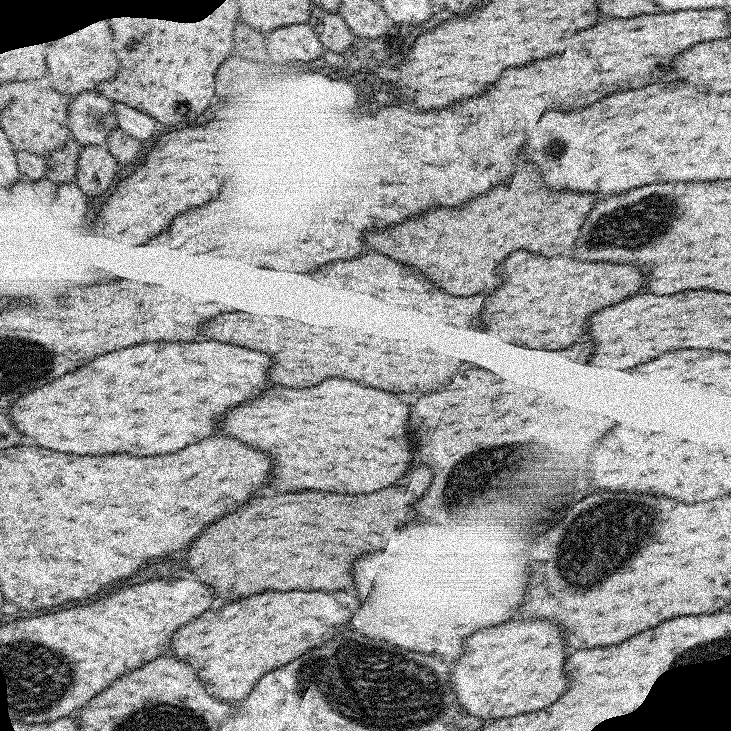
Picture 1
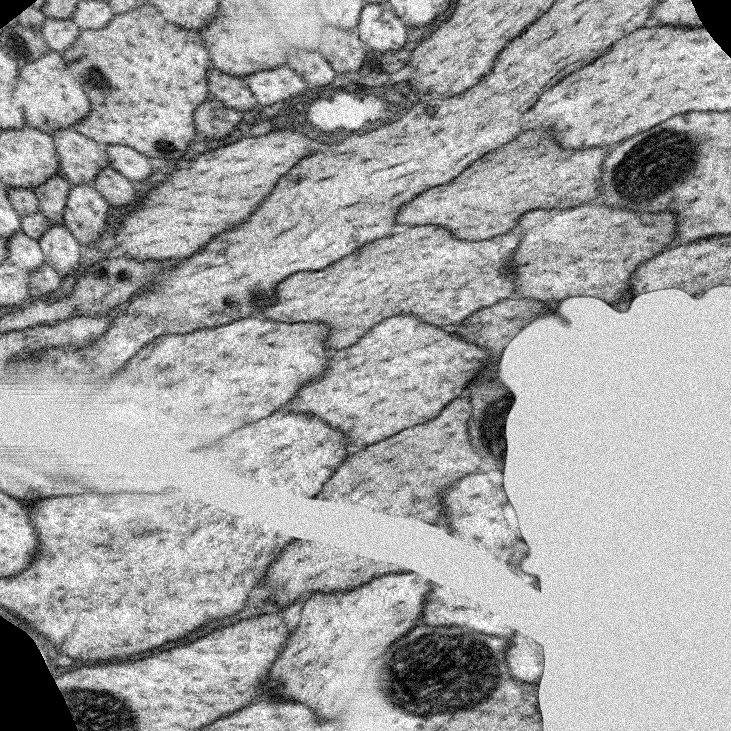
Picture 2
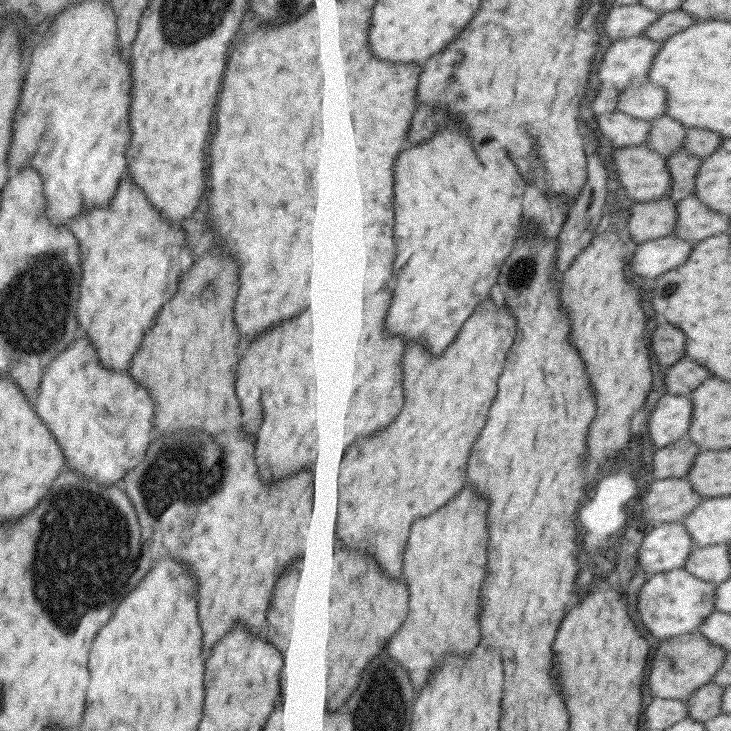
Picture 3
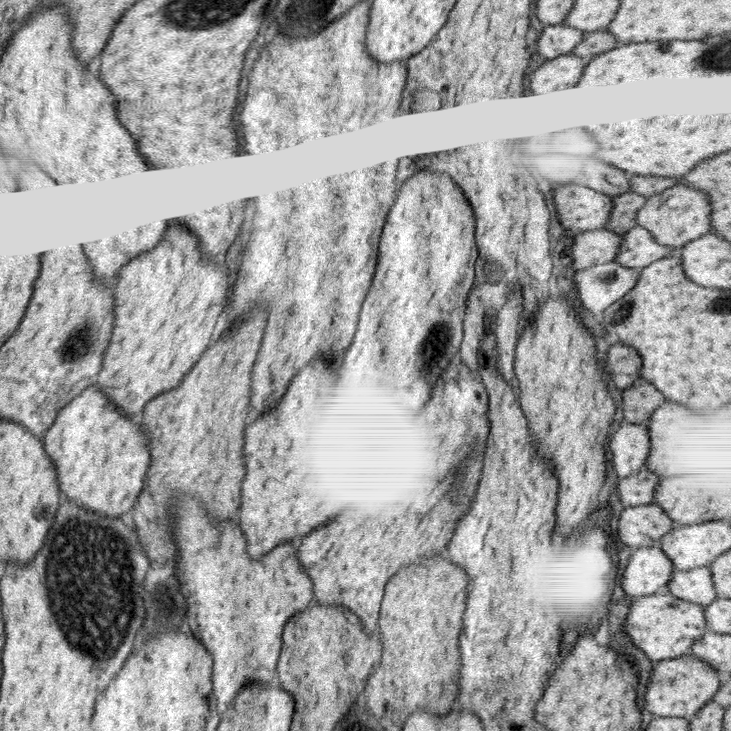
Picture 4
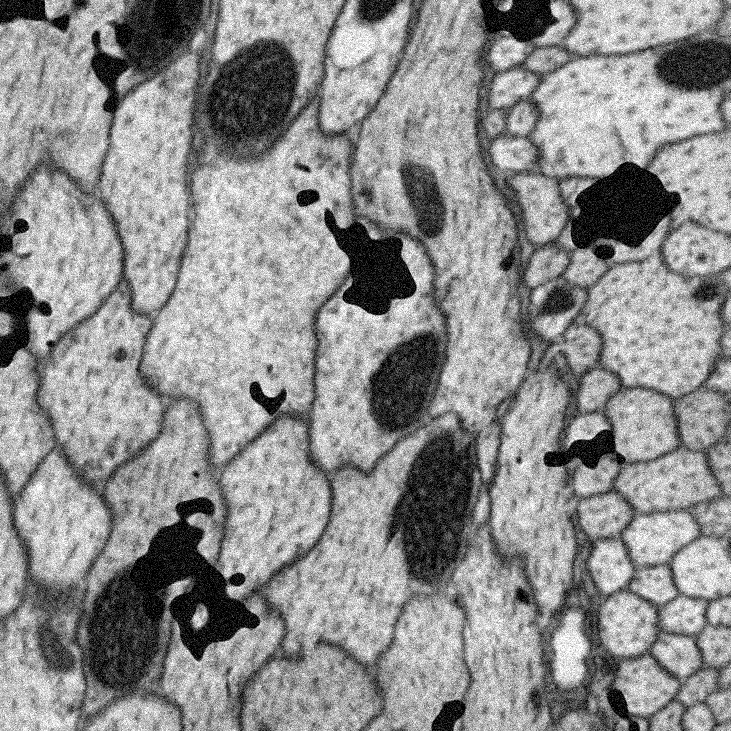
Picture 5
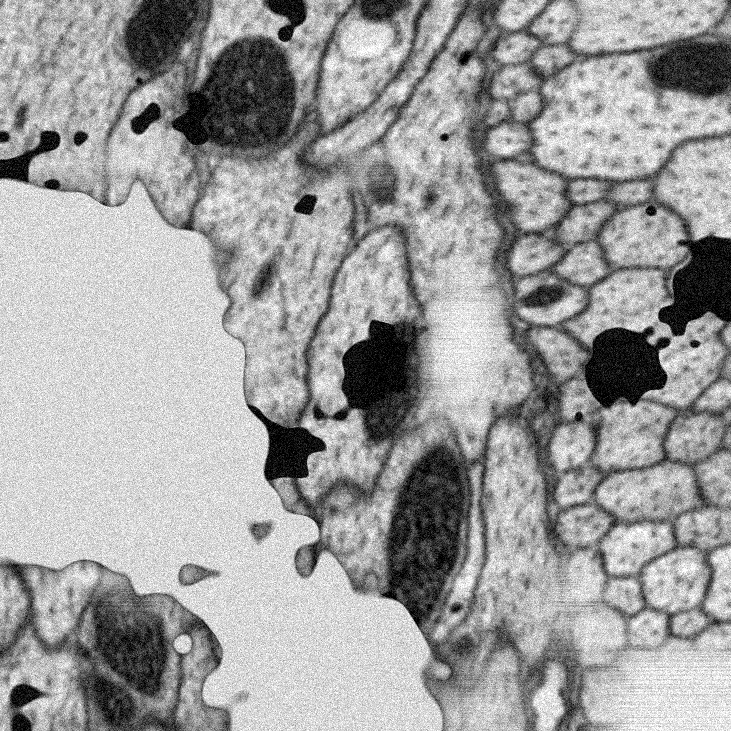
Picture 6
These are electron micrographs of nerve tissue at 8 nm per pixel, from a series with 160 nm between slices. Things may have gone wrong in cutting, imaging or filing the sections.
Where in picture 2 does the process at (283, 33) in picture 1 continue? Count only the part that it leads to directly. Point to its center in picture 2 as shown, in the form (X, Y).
(278, 86)

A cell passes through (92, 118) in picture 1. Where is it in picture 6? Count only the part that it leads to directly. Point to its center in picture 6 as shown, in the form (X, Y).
(582, 267)

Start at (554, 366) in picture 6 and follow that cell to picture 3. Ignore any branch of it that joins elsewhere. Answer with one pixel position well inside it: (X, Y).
(667, 342)

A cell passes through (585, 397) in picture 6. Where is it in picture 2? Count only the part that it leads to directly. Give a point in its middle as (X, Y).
(235, 93)

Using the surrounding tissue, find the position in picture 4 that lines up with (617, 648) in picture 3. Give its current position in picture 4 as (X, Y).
(621, 665)

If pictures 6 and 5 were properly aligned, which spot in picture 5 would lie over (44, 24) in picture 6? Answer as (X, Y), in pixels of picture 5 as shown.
(30, 39)

